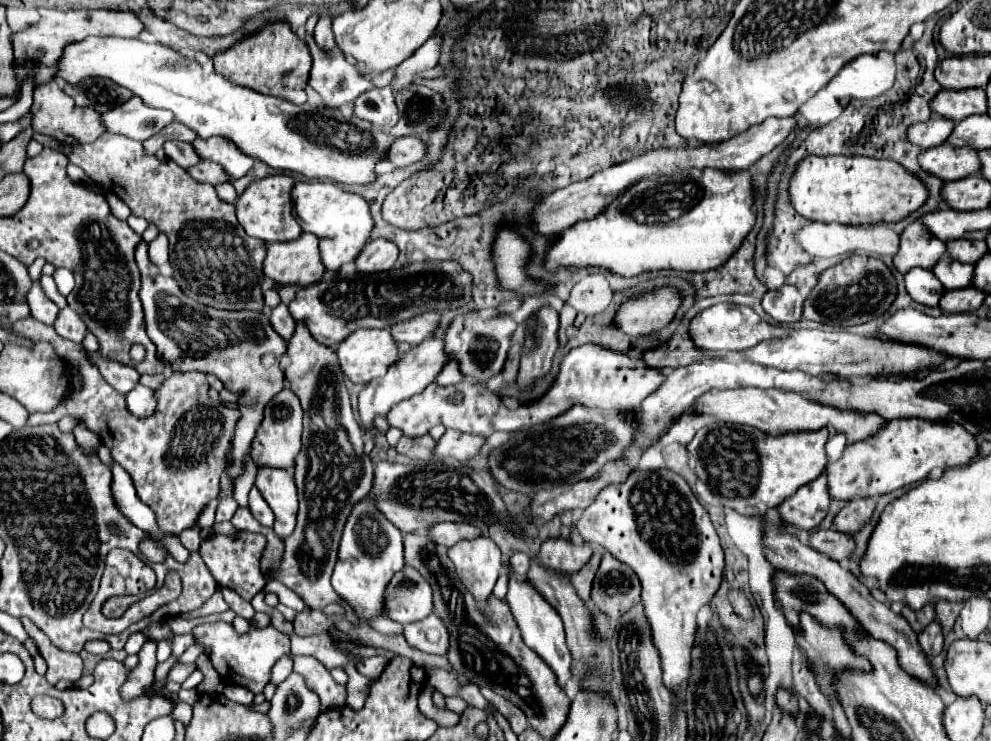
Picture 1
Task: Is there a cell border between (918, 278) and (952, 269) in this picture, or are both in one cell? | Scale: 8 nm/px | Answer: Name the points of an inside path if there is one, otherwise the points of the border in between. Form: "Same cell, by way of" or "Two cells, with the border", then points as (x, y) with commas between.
Two cells, with the border (932, 269), (934, 276), (936, 276), (936, 278), (940, 280), (940, 282), (944, 285), (945, 290)

